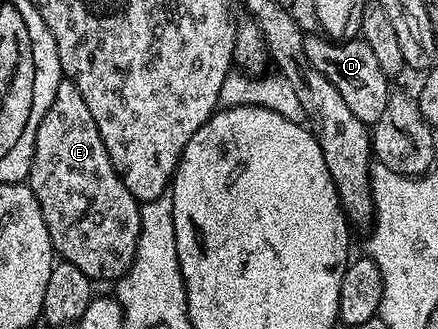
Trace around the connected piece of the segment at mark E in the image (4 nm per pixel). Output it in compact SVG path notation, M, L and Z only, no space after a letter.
M61 79L56 85L56 94L48 101L48 110L38 127L32 166L26 178L38 203L42 207L42 219L50 231L53 250L63 260L74 263L94 283L109 281L115 283L128 272L136 258L136 244L140 238L140 206L134 195L122 183L112 166L110 155L102 143L102 135L82 99L82 91L74 82Z

